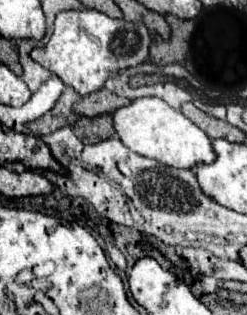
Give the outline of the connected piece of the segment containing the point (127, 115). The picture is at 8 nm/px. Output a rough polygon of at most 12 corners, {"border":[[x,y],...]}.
{"border":[[160,97],[112,117],[120,141],[162,165],[216,161],[212,139]]}

